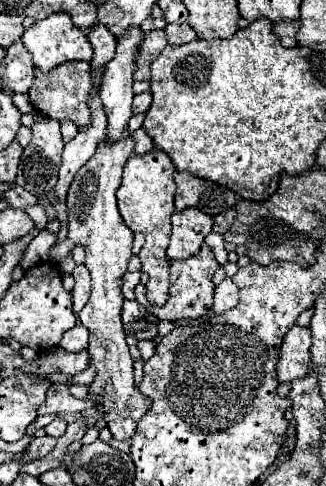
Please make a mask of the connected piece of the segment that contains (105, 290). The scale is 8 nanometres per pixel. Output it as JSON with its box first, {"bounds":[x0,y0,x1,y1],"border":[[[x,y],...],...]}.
{"bounds":[66,132,150,424],"border":[[[124,132],[122,140],[112,146],[102,142],[92,160],[88,160],[76,174],[66,200],[68,238],[84,248],[86,252],[84,266],[92,276],[90,302],[80,310],[80,324],[90,330],[90,346],[88,346],[90,366],[96,370],[94,382],[88,386],[86,400],[96,402],[96,408],[102,412],[106,424],[116,418],[132,418],[138,422],[150,408],[150,400],[140,396],[140,392],[134,388],[132,378],[134,360],[128,352],[128,344],[124,340],[126,334],[120,320],[124,302],[124,296],[120,292],[120,280],[132,256],[130,248],[134,234],[124,224],[116,208],[116,190],[120,186],[122,168],[130,156],[132,156],[132,138],[128,132]]]}

